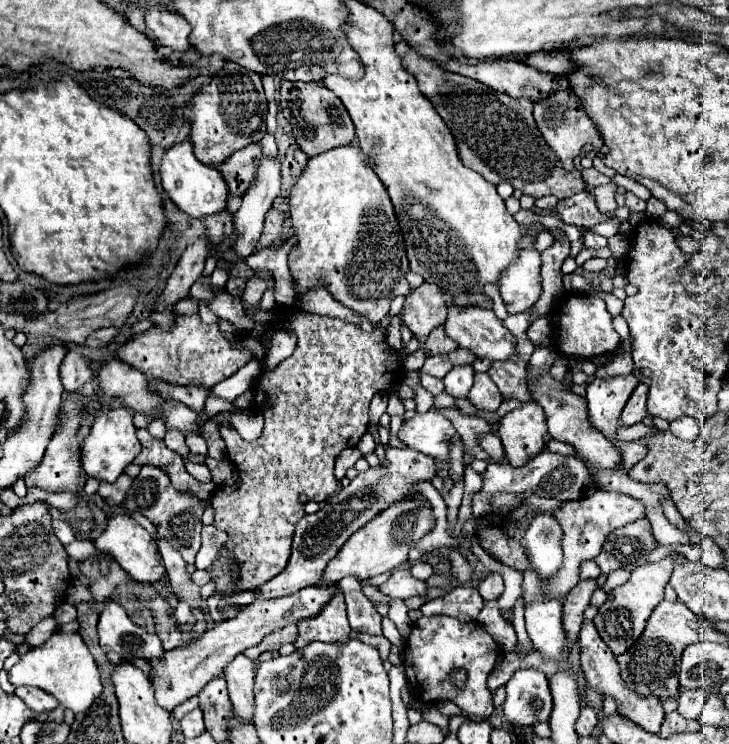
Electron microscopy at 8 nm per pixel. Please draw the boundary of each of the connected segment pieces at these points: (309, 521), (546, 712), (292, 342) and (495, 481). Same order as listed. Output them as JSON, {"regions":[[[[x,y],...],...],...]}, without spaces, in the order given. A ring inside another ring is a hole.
{"regions":[[[[386,448],[384,464],[380,464],[378,468],[368,468],[366,472],[360,472],[346,488],[340,488],[334,496],[330,496],[322,510],[318,510],[316,514],[304,516],[296,524],[292,556],[288,560],[288,566],[266,584],[254,588],[256,600],[290,596],[306,586],[318,584],[328,560],[336,556],[336,552],[344,546],[344,542],[356,530],[366,526],[372,518],[376,518],[380,512],[390,508],[392,504],[418,496],[430,506],[430,502],[416,490],[416,484],[430,482],[436,476],[436,472],[438,472],[436,460],[422,452],[416,452],[410,448]]],[[[522,668],[518,670],[510,682],[506,684],[506,702],[504,702],[504,718],[510,722],[510,724],[516,724],[516,726],[528,726],[532,728],[534,722],[540,722],[540,720],[548,720],[550,714],[552,714],[552,696],[550,696],[550,688],[548,688],[548,680],[542,672],[534,670],[534,668]]],[[[276,332],[274,334],[274,338],[272,338],[272,342],[274,342],[274,346],[270,346],[270,350],[268,350],[268,362],[266,362],[266,366],[270,368],[270,366],[278,366],[278,362],[282,362],[282,360],[286,360],[292,352],[294,352],[294,346],[296,346],[296,336],[292,336],[290,332]]],[[[544,450],[542,454],[538,454],[530,462],[526,462],[522,468],[512,468],[510,464],[502,464],[502,462],[488,464],[488,468],[484,472],[482,490],[472,496],[474,516],[482,518],[484,514],[488,514],[490,496],[502,494],[502,492],[532,492],[542,498],[554,498],[554,500],[566,502],[566,500],[578,500],[578,498],[592,496],[596,492],[596,486],[592,484],[588,468],[584,466],[584,462],[578,456],[560,456],[550,450]]]]}

